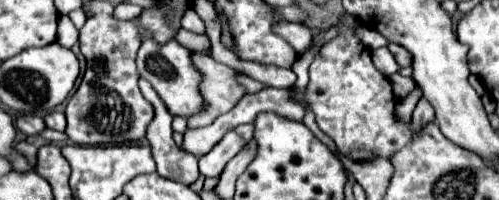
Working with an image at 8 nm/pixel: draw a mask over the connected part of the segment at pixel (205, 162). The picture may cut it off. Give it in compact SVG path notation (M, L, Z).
M229 132L211 152L199 158L199 172L205 178L217 178L223 170L223 166L245 146L245 142L235 134Z

